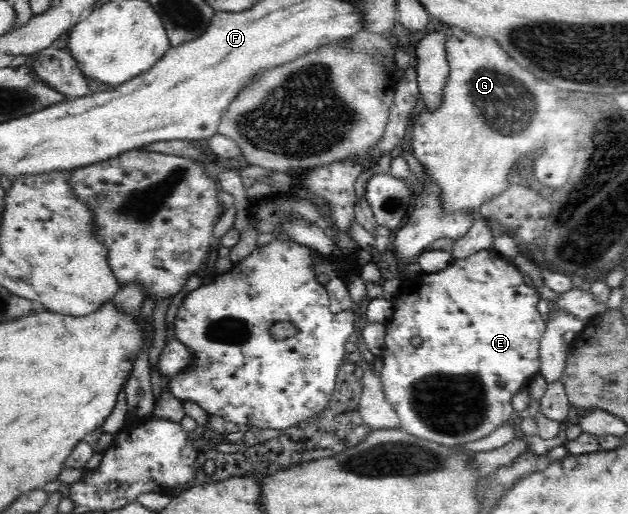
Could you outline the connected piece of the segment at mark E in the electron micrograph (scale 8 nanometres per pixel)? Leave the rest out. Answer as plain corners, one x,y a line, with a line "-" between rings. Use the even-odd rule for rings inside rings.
480,250
465,259
454,259
451,265
436,272
415,272
408,280
402,281
400,291
394,296
389,306
393,310
392,317
385,323
386,339
382,355
383,367
379,373
386,400
394,406
398,414
399,427
404,431
441,446
455,447
463,443
478,441
490,435
497,427
512,419
515,409
512,406
514,395
528,388
531,380
539,373
540,340
547,325
536,310
541,295
534,286
528,287
524,275
510,260
499,257
491,250
-
419,338
421,344
414,346
412,339

